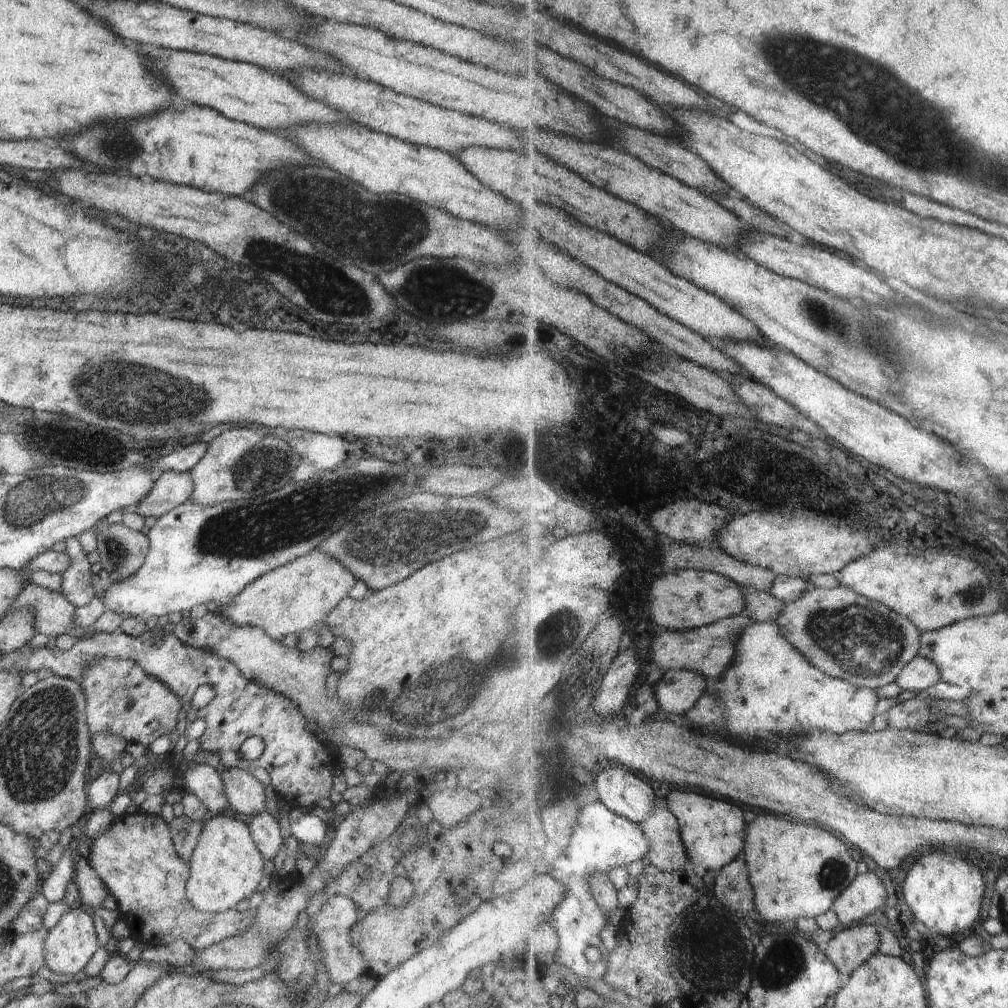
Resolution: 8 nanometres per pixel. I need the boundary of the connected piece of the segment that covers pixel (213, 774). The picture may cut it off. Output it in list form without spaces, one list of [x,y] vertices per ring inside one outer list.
[[[206,764],[196,765],[184,774],[184,778],[188,792],[194,794],[207,811],[223,814],[229,809],[222,778],[215,768]]]

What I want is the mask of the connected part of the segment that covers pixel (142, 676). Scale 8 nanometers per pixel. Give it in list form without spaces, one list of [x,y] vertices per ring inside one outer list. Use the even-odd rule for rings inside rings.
[[[115,657],[94,659],[83,670],[80,686],[87,703],[85,722],[90,738],[105,733],[118,736],[128,744],[138,743],[148,748],[160,736],[176,731],[183,716],[176,694],[162,681],[143,672],[132,660]]]

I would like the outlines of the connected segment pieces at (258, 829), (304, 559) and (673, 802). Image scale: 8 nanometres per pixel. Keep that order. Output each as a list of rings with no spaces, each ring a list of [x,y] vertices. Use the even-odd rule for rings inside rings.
[[[266,811],[254,816],[249,832],[254,845],[266,860],[274,861],[286,842],[278,820]]]
[[[316,549],[261,575],[228,605],[219,607],[217,614],[240,627],[259,627],[272,640],[280,643],[285,637],[301,634],[318,622],[326,623],[330,612],[347,597],[356,582],[348,570]]]
[[[674,790],[668,802],[672,812],[678,816],[683,842],[688,846],[692,862],[720,872],[724,866],[742,855],[740,852],[744,850],[744,842],[747,841],[748,826],[743,806],[684,790]]]

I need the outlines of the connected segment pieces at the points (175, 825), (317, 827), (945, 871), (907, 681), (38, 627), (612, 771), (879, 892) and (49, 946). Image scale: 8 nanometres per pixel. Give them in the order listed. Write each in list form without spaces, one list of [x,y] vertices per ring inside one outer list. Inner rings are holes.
[[[185,815],[174,818],[167,826],[177,856],[189,866],[203,826]]]
[[[292,806],[290,812],[290,834],[296,837],[300,844],[322,847],[328,840],[326,834],[331,824],[314,814],[304,814],[297,808],[298,806]]]
[[[932,850],[918,858],[905,882],[907,904],[912,908],[916,920],[924,923],[929,933],[954,936],[978,926],[984,908],[986,880],[980,868],[964,859],[962,853],[948,850]]]
[[[920,656],[905,667],[896,683],[904,691],[915,692],[919,695],[920,692],[928,690],[930,686],[941,681],[939,667],[929,659]]]
[[[28,581],[17,595],[8,612],[31,611],[36,633],[51,635],[68,634],[78,639],[88,639],[94,632],[86,632],[74,624],[74,607],[61,593],[41,588]]]
[[[615,764],[596,780],[600,801],[612,812],[636,823],[648,821],[658,810],[654,788],[624,766]]]
[[[868,872],[852,884],[852,887],[838,899],[834,910],[843,927],[853,926],[875,914],[888,900],[888,892],[884,882],[874,874]]]
[[[84,907],[70,909],[55,928],[48,930],[44,944],[45,966],[56,974],[76,975],[84,970],[98,949],[98,936],[92,913]]]

